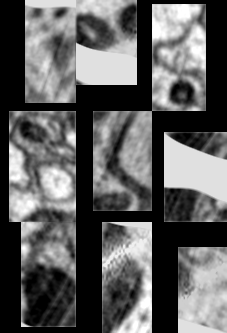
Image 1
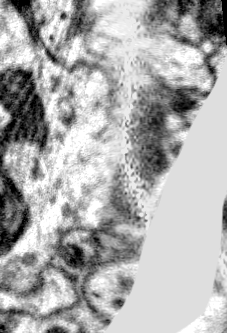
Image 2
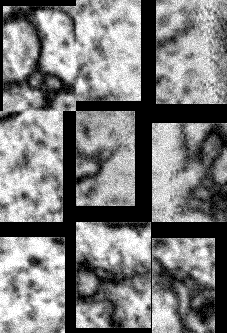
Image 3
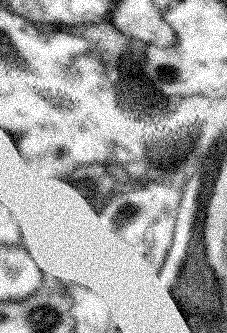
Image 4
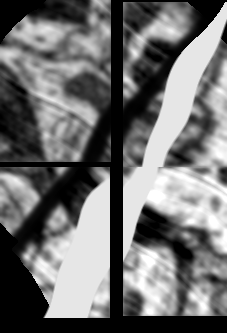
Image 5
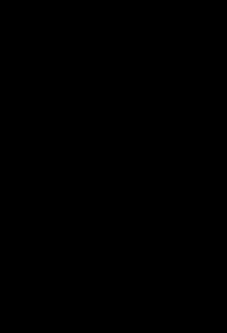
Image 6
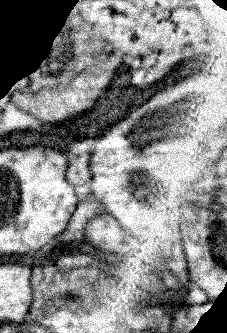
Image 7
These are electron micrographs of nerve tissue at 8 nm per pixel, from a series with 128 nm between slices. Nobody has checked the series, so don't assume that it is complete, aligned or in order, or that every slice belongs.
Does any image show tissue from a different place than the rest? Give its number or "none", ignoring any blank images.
3

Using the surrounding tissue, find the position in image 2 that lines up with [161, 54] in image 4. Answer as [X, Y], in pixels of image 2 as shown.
[172, 79]

